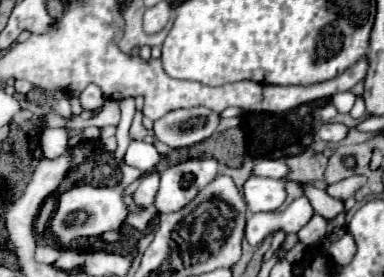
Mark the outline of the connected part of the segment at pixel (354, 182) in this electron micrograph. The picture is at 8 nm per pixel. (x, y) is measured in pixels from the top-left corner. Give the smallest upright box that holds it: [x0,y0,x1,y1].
[326,175,366,202]

